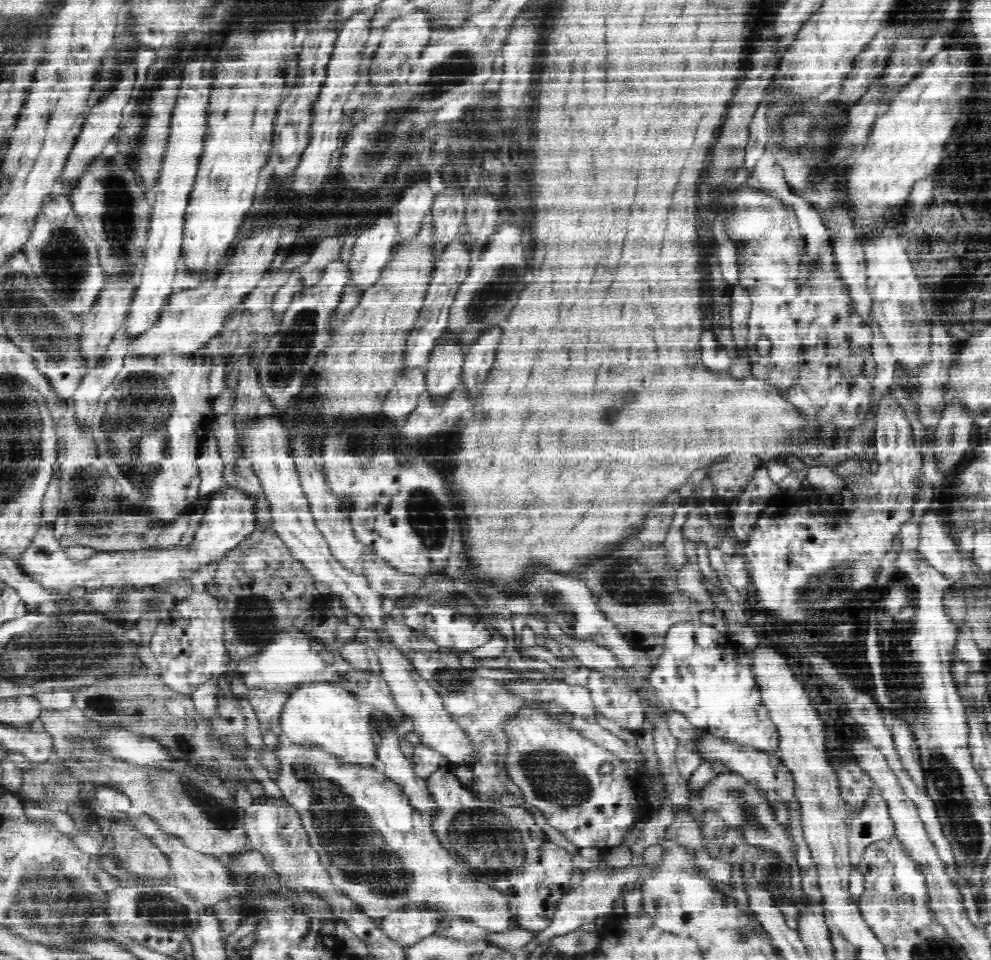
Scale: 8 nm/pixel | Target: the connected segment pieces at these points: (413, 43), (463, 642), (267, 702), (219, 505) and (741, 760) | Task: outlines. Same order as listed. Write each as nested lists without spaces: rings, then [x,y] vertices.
[[[418,12],[396,18],[384,30],[380,46],[370,60],[368,82],[390,84],[390,72],[398,72],[400,66],[422,52],[430,40],[434,40],[434,32],[428,32],[428,24],[424,24],[424,16]]]
[[[420,599],[413,602],[410,607],[404,609],[405,623],[413,630],[418,630],[422,636],[428,636],[432,640],[436,640],[442,648],[460,648],[460,650],[472,650],[478,648],[482,644],[486,644],[492,634],[486,630],[486,626],[482,622],[474,622],[464,614],[458,614],[456,610],[452,610],[452,606],[440,604],[440,608],[435,605],[428,605],[428,601]]]
[[[240,680],[232,682],[232,692],[242,694],[242,698],[254,708],[254,714],[258,717],[260,731],[277,732],[282,706],[288,698],[284,692],[268,692],[264,688],[246,688]]]
[[[228,488],[226,494],[220,494],[210,500],[204,520],[200,522],[200,528],[196,530],[190,544],[182,546],[179,543],[158,550],[142,548],[142,545],[134,547],[134,550],[100,550],[86,560],[70,560],[61,545],[58,546],[59,542],[54,538],[52,530],[42,525],[39,534],[35,536],[30,548],[18,564],[23,566],[28,574],[34,574],[36,580],[42,583],[42,587],[62,590],[62,592],[74,586],[86,586],[86,588],[104,588],[104,586],[122,586],[122,584],[150,586],[150,584],[164,584],[170,580],[186,580],[196,570],[206,568],[208,564],[224,558],[232,548],[238,547],[248,535],[256,531],[252,506],[254,504],[246,494]]]
[[[711,735],[707,736],[703,744],[703,760],[721,760],[727,764],[733,772],[743,776],[748,782],[755,783],[767,801],[782,802],[788,804],[796,796],[796,781],[794,773],[783,763],[778,752],[766,752],[737,743],[730,743],[727,740],[720,739]]]

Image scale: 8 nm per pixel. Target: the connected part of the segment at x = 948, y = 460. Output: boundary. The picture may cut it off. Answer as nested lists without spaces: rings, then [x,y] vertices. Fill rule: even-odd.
[[[960,407],[948,408],[940,418],[940,424],[930,430],[934,438],[934,460],[940,474],[958,464],[968,450],[968,438],[972,428],[972,419],[960,412]]]

